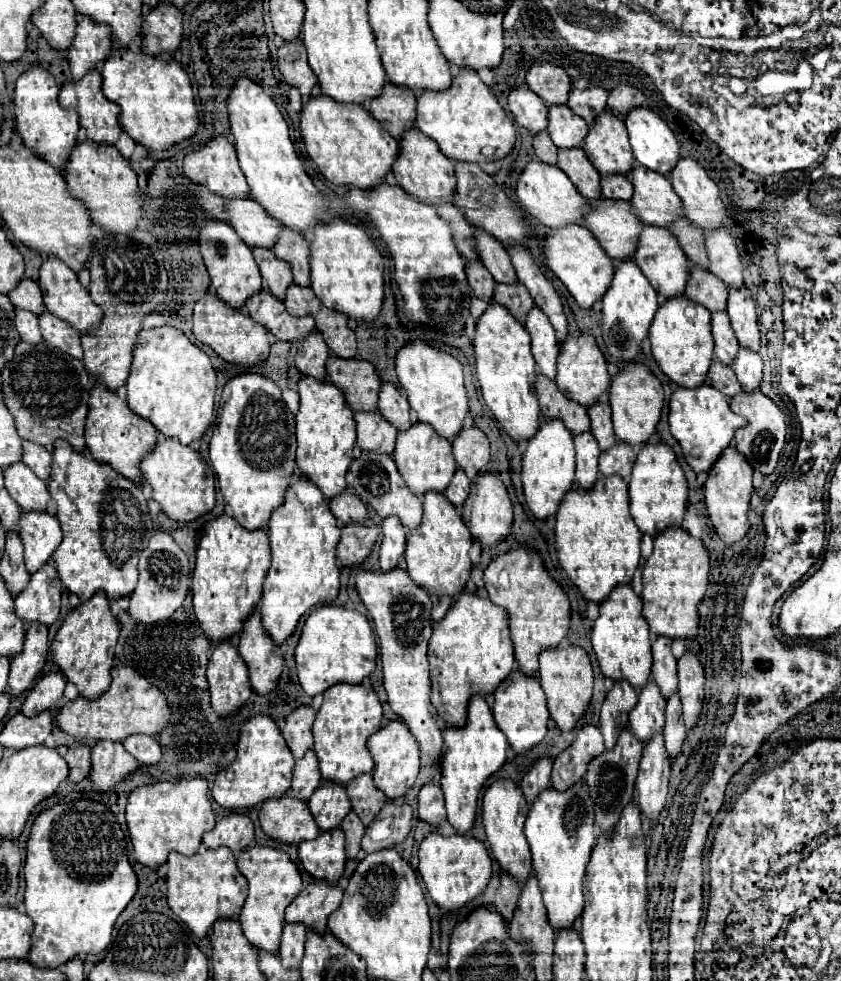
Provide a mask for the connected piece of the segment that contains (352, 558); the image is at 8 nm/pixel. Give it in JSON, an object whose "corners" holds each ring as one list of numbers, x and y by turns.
{"corners":[[348,524,342,528,342,538,336,548,336,556,342,566,358,568,370,556,376,540,378,540,378,526,376,524]]}

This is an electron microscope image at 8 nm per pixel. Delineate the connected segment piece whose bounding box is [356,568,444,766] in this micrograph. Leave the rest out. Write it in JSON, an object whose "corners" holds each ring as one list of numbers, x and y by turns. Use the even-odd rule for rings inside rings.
{"corners":[[396,568,388,574,378,570,358,572,356,590,370,612,376,634,380,638,380,654,384,666,384,688,388,694,390,708,402,718,408,730,416,736,418,750,428,756,432,766,440,766,442,754,442,724,436,720,436,710,430,702,430,678,428,678,428,658,426,648,432,634,432,602,426,590,416,586,408,572]]}

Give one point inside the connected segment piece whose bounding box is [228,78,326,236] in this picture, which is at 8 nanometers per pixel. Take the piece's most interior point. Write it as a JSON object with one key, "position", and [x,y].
{"position":[276,176]}

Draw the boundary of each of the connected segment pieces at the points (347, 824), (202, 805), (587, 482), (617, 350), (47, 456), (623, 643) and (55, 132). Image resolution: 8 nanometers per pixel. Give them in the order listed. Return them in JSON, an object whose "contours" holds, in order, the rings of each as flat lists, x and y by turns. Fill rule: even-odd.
{"contours":[[[350,812,344,822,340,824,342,832,346,834,346,854,348,858,356,858,360,854,360,840,364,836,364,824,360,822,360,818]],[[180,778,176,782,158,782,150,786,136,788,126,806,126,826,130,832,130,842,136,862,150,870,158,870,170,852,180,852,192,856,202,844,204,832,212,830,216,824,208,788,204,778]],[[584,432,574,438,574,444,576,444,576,484,584,490,592,490,592,486,600,478,598,442,590,432]],[[634,260,616,262,612,286,604,294,602,302,602,338,606,342,608,354,620,362,634,362,642,350,642,340,648,338,648,328,658,310,656,290,650,286]],[[24,440,24,456,22,462,40,478,40,480,48,480,50,472,52,472,52,454,46,446,34,444]],[[616,586,608,600,600,604,600,616,594,622,592,646,600,664,600,670,610,680,626,680,632,688,642,690,650,680,652,666,652,642,650,630,642,616,642,600,634,594,632,586]],[[34,66,26,70,14,90,14,114,16,114,16,130,22,136,22,142,26,148,30,148,36,156,52,164,58,172,64,172,64,164,70,158,70,152,78,144,78,114,74,110,64,110,58,104,58,84,52,74,48,74,44,68]]]}

